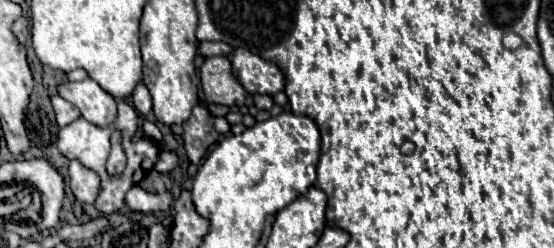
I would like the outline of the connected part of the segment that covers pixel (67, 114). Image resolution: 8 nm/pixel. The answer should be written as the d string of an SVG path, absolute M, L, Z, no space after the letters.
M53 96L51 98L51 104L53 104L53 110L55 110L55 116L57 116L57 124L59 126L67 126L71 124L75 118L81 116L81 112L67 100L63 100L61 96Z

